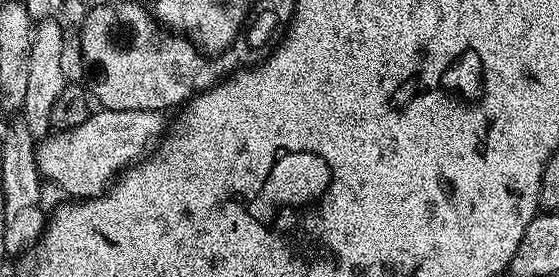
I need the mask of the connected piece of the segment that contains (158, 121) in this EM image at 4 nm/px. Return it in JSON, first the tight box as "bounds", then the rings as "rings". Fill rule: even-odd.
{"bounds":[35,109,164,200],"rings":[[[96,109],[83,124],[48,133],[36,145],[35,159],[40,175],[46,181],[48,178],[56,182],[75,200],[104,194],[128,166],[140,161],[164,137],[163,118],[158,110]]]}

